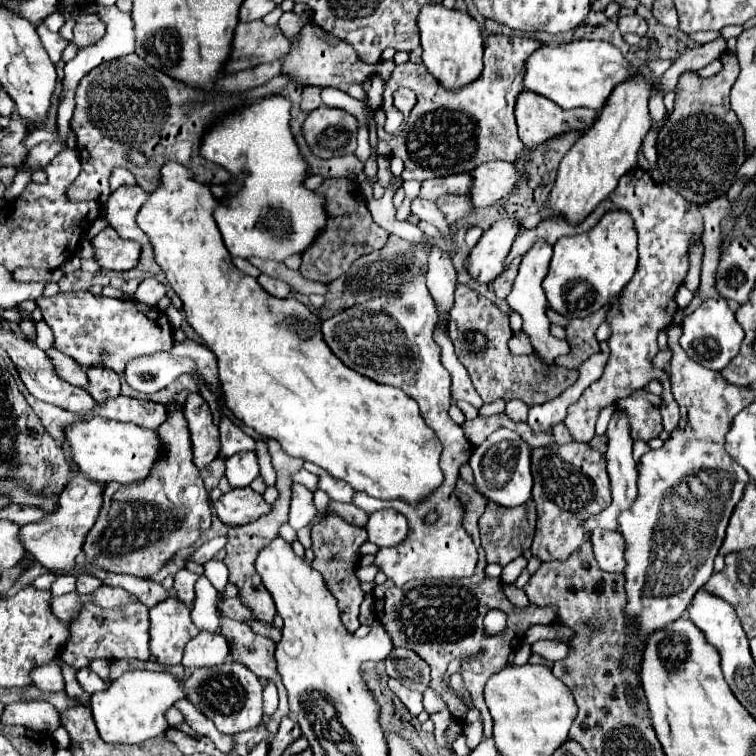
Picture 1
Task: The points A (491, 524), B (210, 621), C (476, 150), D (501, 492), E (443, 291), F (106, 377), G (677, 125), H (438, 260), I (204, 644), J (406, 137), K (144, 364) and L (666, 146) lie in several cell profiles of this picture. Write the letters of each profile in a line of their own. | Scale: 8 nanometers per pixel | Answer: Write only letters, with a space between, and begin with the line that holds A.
A
B
C J
D
E H
F
G L
I
K

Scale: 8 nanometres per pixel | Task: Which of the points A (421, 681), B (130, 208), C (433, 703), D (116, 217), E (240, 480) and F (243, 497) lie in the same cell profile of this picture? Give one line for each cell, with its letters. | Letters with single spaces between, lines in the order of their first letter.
A
B D
C
E
F

